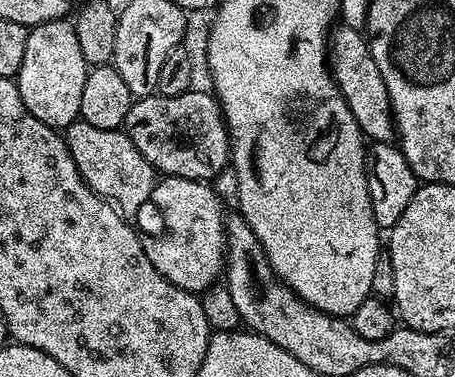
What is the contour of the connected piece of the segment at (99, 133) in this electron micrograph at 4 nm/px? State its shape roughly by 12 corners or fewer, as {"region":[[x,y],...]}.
{"region":[[64,129],[78,177],[123,216],[154,195],[154,168],[119,129]]}

